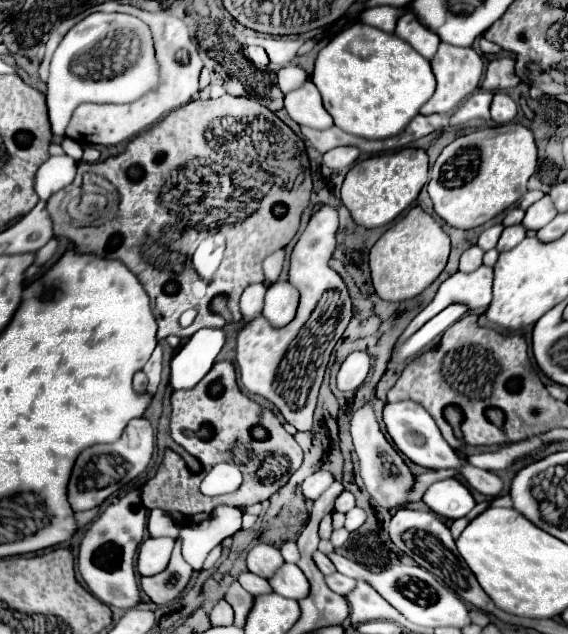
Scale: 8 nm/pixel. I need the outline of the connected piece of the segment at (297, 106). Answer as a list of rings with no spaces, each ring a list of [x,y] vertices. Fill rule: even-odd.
[[[310,80],[302,88],[286,94],[284,108],[286,108],[288,116],[300,126],[308,126],[308,128],[316,128],[316,130],[326,130],[326,128],[334,126],[332,116],[326,112],[324,104],[322,104],[318,88]]]

